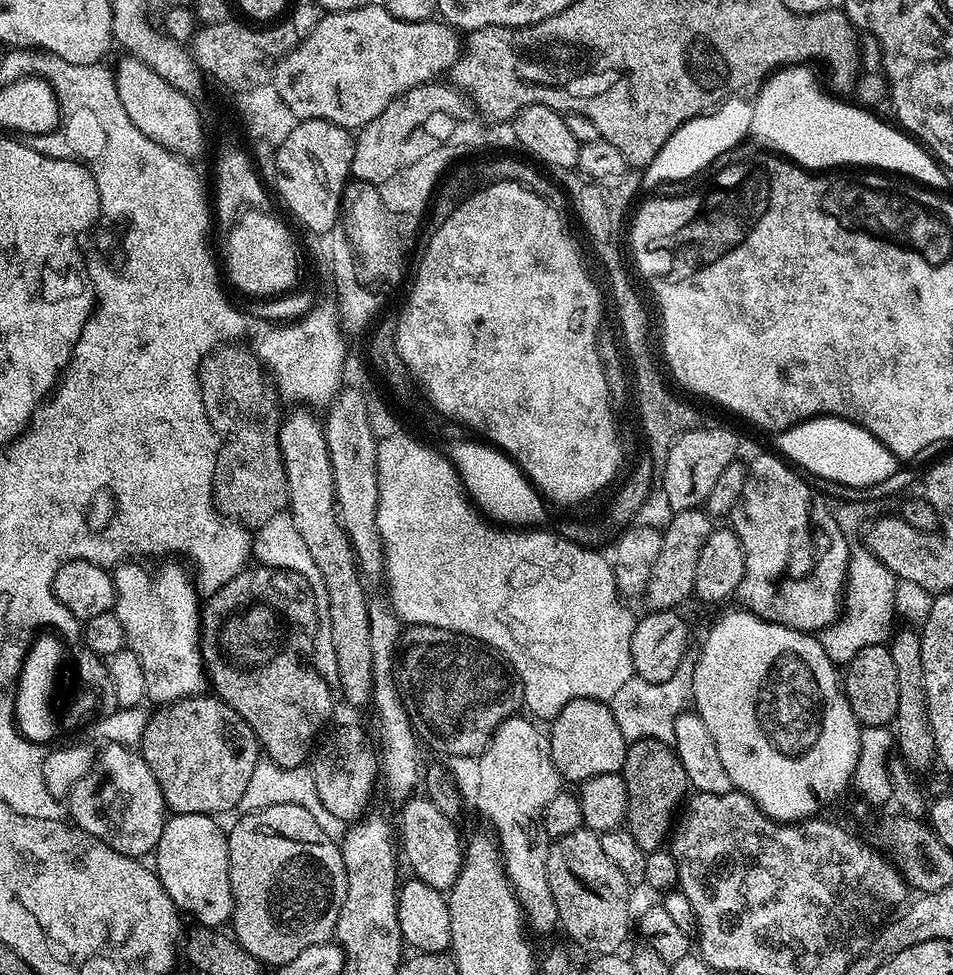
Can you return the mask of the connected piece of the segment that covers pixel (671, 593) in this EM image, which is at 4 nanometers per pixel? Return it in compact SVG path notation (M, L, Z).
M703 507L672 512L668 528L663 529L664 541L661 553L650 570L649 584L644 596L648 600L647 607L652 610L672 610L683 602L687 596L693 595L694 574L698 571L698 554L702 554L702 546L706 546L706 538L714 530L713 517Z

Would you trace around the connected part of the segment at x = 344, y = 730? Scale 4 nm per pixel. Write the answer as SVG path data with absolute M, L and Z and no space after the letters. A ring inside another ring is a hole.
M344 724L315 745L310 756L310 771L322 806L334 818L355 822L369 811L372 791L378 788L378 752L368 736L356 724ZM324 740L324 741L323 741Z

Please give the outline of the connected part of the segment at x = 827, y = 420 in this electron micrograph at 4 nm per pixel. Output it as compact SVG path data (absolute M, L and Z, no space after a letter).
M836 416L812 417L810 420L800 421L799 424L777 433L775 440L778 448L776 450L782 453L787 461L797 462L822 478L830 478L850 486L870 487L886 480L900 468L899 459L886 445L878 442L866 429Z

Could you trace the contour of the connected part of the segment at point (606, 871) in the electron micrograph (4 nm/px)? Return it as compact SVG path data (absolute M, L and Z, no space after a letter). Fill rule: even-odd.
M583 827L574 830L574 834L566 834L553 839L548 850L548 881L550 882L550 894L554 894L554 902L558 906L559 927L562 932L564 928L565 934L568 935L565 937L571 943L582 946L588 953L596 956L610 956L621 951L620 947L628 940L628 892L630 892L630 885L626 882L626 878L622 878L622 873L618 871L618 866L614 866L614 862L610 862L610 858L606 858L606 854L602 851L602 842L597 833Z

